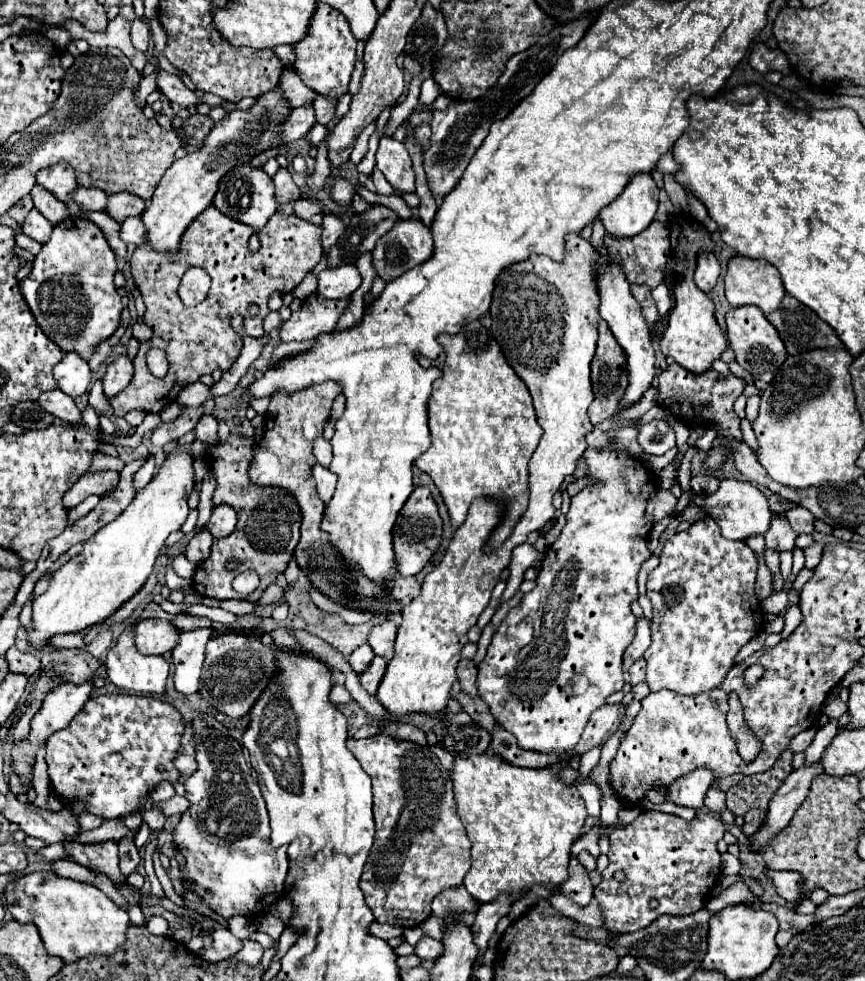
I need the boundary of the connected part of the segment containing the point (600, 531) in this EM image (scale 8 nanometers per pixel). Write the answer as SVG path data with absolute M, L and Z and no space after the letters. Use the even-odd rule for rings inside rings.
M610 442L606 448L588 446L584 452L588 476L596 482L572 498L566 526L558 540L546 548L536 588L508 612L492 636L486 658L478 664L478 696L488 704L498 726L516 736L518 746L542 754L568 754L580 740L590 714L612 692L624 686L622 654L636 632L636 616L630 604L638 598L638 570L652 554L646 536L652 522L646 518L648 496L658 490L658 478L630 452Z

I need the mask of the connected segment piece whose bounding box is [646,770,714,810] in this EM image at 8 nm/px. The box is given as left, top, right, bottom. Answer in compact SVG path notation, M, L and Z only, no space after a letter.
M694 770L692 774L686 774L678 778L668 792L658 792L652 790L646 798L652 804L664 804L664 802L674 802L678 806L694 808L700 810L704 806L704 796L708 788L714 784L714 776L708 770Z

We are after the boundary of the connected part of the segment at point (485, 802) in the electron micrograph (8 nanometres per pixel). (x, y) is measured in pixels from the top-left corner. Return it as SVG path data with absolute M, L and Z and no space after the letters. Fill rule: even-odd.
M488 754L474 758L456 758L456 766L450 772L450 778L454 782L458 816L462 818L468 838L472 842L472 866L464 878L464 886L474 896L474 900L486 904L500 894L520 896L536 884L544 886L550 892L564 884L564 878L568 878L566 868L570 860L570 848L574 840L582 836L582 826L586 820L584 800L574 786L564 784L546 768L516 768L502 758Z

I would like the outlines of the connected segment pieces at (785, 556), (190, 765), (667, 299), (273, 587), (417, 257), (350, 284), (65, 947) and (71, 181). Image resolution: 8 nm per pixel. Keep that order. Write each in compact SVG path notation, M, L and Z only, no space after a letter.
M792 551L781 552L779 554L779 558L780 558L780 572L783 576L784 581L786 582L792 571L793 552Z
M178 754L174 758L174 766L178 768L178 772L182 776L190 776L194 770L196 770L196 760L190 756L190 754Z
M666 282L658 284L654 290L652 290L652 296L656 300L656 306L658 306L658 312L660 316L664 316L670 308L672 308L672 294L670 294L670 288Z
M270 584L270 586L264 590L264 594L262 594L262 598L260 598L260 602L258 602L258 604L278 602L282 596L284 596L284 588L280 588L278 584Z
M398 220L394 228L376 242L372 264L382 280L392 280L432 256L430 228L420 220Z
M344 264L336 268L326 268L318 274L318 292L326 298L350 296L360 286L360 274L354 264Z
M32 872L8 882L4 900L14 920L34 922L48 954L60 956L66 964L90 954L112 954L126 942L126 928L130 926L128 912L118 908L92 884L62 878L54 872Z
M54 164L52 168L44 168L36 174L36 180L40 186L44 186L46 190L50 190L52 194L56 194L56 198L60 198L72 216L78 216L82 210L68 198L68 194L76 188L76 178L74 172L70 170L68 164Z

